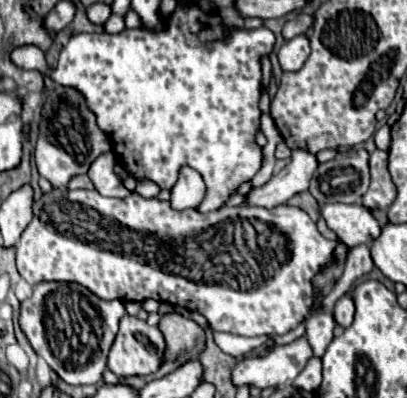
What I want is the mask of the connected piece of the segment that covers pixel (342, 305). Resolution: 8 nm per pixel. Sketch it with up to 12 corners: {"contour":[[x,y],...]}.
{"contour":[[350,295],[336,301],[334,319],[350,327],[354,319],[354,301]]}

